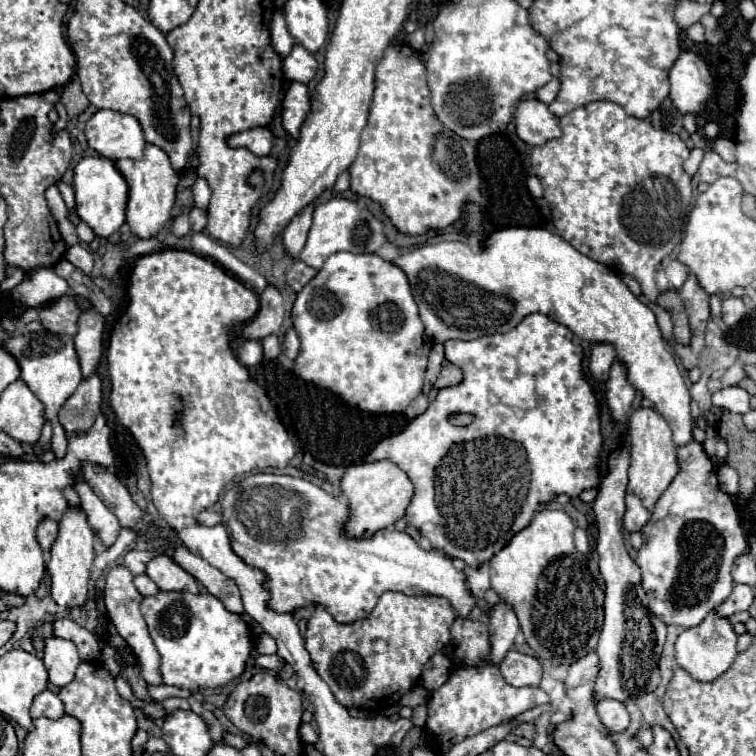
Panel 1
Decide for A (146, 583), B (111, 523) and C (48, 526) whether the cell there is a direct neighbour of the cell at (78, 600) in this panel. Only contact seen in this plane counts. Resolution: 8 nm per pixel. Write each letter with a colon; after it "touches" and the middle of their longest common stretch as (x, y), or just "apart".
A: apart
B: touches (87, 521)
C: touches (55, 538)

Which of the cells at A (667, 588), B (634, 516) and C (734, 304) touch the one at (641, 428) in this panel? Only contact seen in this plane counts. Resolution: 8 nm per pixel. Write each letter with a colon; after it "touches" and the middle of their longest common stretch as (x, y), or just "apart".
A: touches (671, 481)
B: touches (640, 500)
C: apart

